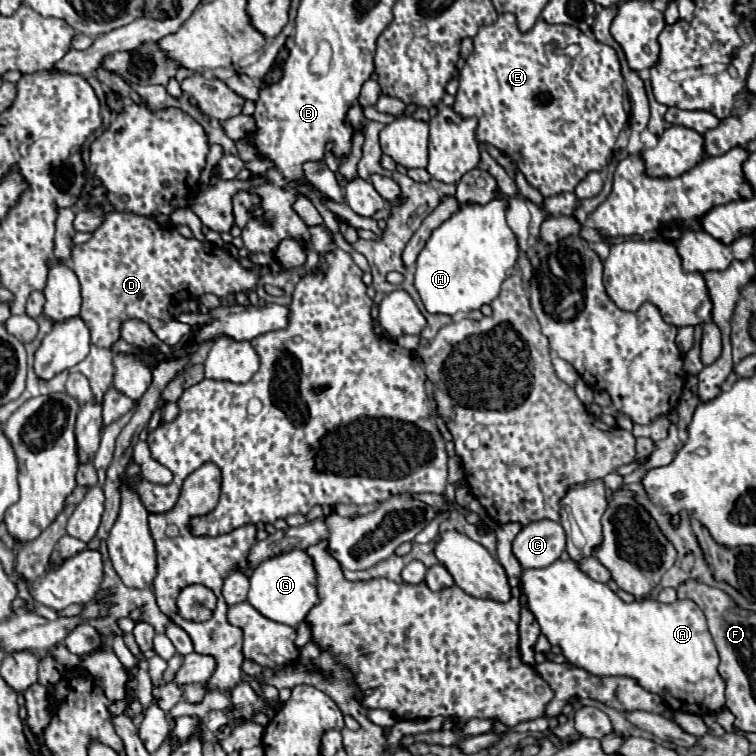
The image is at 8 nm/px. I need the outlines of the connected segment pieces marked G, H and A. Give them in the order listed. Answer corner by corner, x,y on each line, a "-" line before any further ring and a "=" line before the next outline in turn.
294,549
288,553
280,553
264,563
260,563
252,575
250,575
250,591
248,591
248,603
262,613
264,617
284,623
290,627
296,627
304,621
306,613
316,605
316,571
312,565
312,559
306,555
306,551
=
494,199
486,205
466,205
460,207
458,213
454,213
432,233
432,237
428,239
428,243
424,245
416,259
414,277
414,287
420,293
420,299
428,313
454,317
456,313
470,313
474,309
480,309
482,305
488,305
498,297
502,281
506,279
508,271
516,265
518,259
516,235
510,231
504,211
506,203
502,199
=
554,561
544,569
524,569
520,575
522,593
526,595
526,607
536,617
542,635
562,649
562,655
576,667
586,669
592,675
624,675
632,677
642,689
656,693
672,711
686,711
696,715
718,713
724,707
724,679
718,675
718,651
710,641
706,617
702,609
686,599
670,605
656,599
624,603
608,585
592,581
578,563

